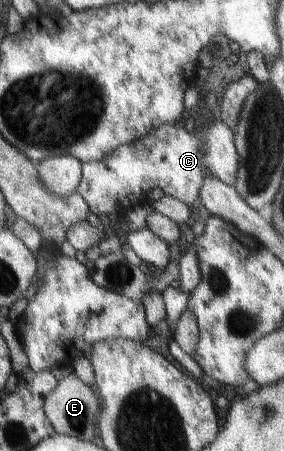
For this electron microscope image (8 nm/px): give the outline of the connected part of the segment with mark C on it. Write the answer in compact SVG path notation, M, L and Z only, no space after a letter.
M212 119L204 130L196 128L194 132L176 124L164 124L155 127L154 133L146 137L118 146L102 160L82 163L76 193L82 196L94 214L105 217L117 210L137 207L139 202L145 201L151 189L156 188L191 207L201 193L206 174L212 174L224 184L234 187L239 163L234 133L222 120Z

